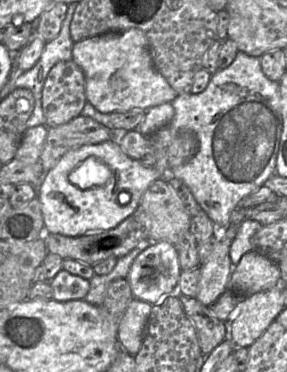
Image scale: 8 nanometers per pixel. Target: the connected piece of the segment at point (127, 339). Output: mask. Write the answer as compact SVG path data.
M133 298L118 325L118 341L124 350L135 356L142 345L152 304Z

